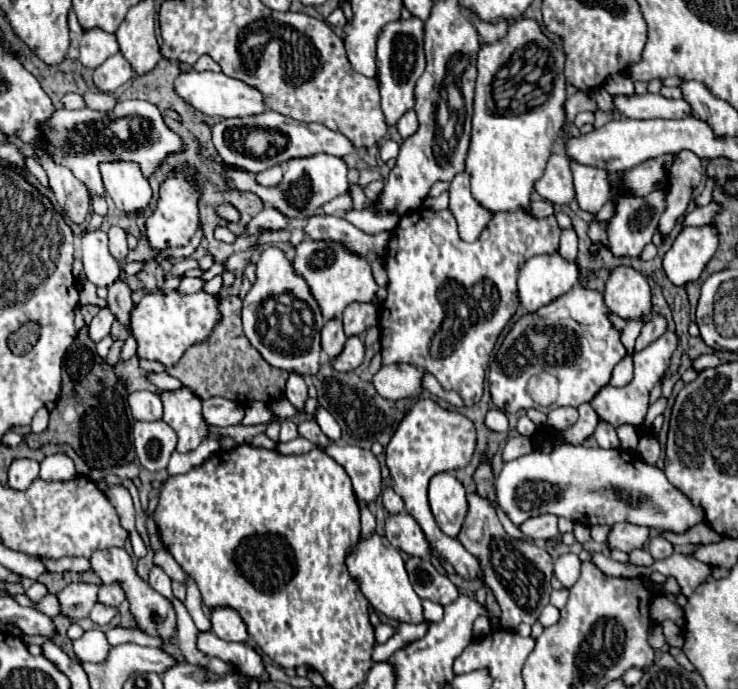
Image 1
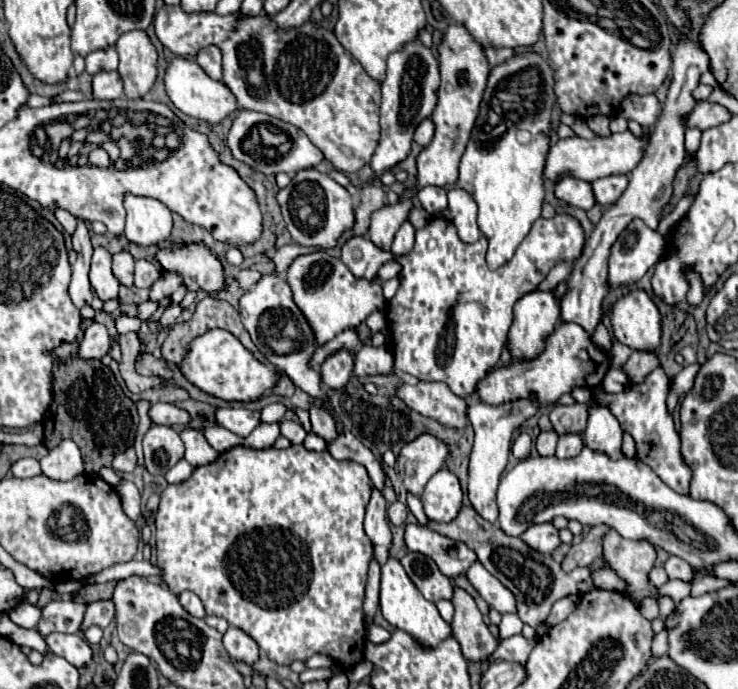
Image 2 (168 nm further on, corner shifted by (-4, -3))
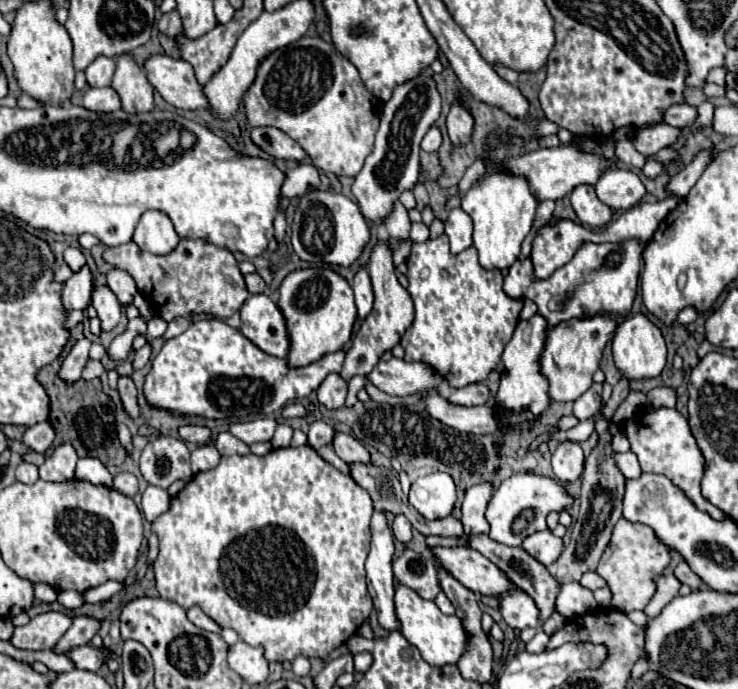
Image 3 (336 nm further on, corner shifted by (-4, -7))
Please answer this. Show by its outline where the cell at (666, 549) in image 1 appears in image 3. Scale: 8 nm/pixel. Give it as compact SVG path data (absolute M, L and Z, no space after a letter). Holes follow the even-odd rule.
M685 560L679 562L679 566L675 568L675 576L677 576L677 580L679 580L681 584L687 584L691 590L703 588L703 580L689 568L689 564L687 564Z

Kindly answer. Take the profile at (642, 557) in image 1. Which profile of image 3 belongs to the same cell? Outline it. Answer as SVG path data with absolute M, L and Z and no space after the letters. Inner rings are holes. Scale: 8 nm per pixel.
M663 574L663 576L659 576L655 584L657 584L655 596L651 598L651 602L649 602L647 608L645 608L647 618L655 618L655 616L661 612L661 608L677 596L677 592L679 592L679 588L681 588L681 582L679 582L673 574L669 574L669 576Z

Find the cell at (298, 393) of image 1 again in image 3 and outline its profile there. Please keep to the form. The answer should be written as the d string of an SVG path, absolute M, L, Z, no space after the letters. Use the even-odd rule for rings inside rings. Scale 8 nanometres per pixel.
M337 432L337 438L333 440L333 450L347 464L371 464L369 450L359 440L343 432Z

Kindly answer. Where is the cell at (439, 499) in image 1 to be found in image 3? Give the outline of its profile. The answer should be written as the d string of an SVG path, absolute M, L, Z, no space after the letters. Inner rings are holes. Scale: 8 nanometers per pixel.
M433 472L417 478L409 490L409 502L421 516L429 520L449 516L455 504L453 478L443 472Z

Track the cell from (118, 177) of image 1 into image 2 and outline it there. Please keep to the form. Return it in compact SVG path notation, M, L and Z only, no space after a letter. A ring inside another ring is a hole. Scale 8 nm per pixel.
M125 194L123 198L127 210L125 236L141 246L151 246L161 240L167 240L171 232L171 210L155 200L135 194Z

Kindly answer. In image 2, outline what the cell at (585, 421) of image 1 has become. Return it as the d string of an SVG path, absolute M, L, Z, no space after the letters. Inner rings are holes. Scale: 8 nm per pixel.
M563 434L559 436L559 444L557 444L557 458L571 458L577 456L583 450L585 442L581 434Z

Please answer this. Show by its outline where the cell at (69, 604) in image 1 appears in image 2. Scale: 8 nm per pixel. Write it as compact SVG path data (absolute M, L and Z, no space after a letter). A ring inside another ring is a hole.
M55 600L43 608L43 616L37 624L41 636L51 632L79 632L83 624L87 604L75 600Z

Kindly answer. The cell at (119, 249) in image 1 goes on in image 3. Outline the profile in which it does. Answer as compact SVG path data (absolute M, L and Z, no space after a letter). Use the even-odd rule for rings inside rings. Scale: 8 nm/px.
M109 270L107 272L107 286L113 290L121 306L129 306L133 302L133 296L137 294L137 286L129 274L123 270Z

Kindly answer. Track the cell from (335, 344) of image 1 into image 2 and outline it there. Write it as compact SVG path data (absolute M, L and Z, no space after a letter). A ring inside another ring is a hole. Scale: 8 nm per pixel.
M345 348L329 354L319 368L323 382L329 388L337 388L337 390L345 386L345 382L351 376L351 370L353 370L353 352Z

